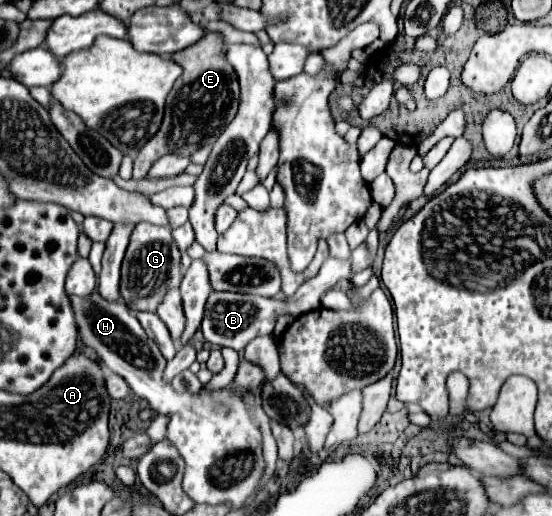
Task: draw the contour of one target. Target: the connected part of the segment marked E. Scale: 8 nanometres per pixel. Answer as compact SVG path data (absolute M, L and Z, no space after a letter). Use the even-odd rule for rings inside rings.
M220 32L206 34L204 40L200 40L198 44L172 54L172 60L178 62L184 68L184 74L180 76L180 80L176 80L172 92L168 94L166 114L164 114L164 120L162 120L162 126L160 126L158 134L152 140L148 140L148 144L140 150L138 158L134 160L134 174L132 174L134 180L144 180L148 176L150 166L158 158L162 158L164 154L178 152L178 154L190 156L198 148L216 142L216 138L220 136L220 132L234 120L234 116L238 112L238 106L240 106L240 84L238 84L238 76L236 76L236 70L226 60L226 44L224 44L224 36Z

